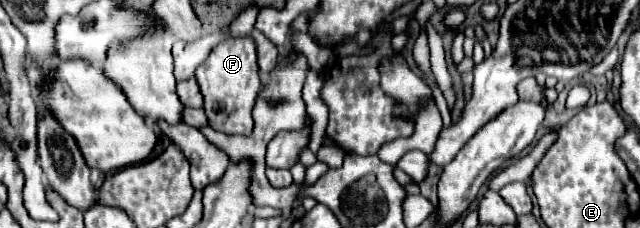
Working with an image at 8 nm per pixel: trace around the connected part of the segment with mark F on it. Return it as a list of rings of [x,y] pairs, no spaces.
[[[228,35],[222,43],[218,43],[208,59],[195,71],[195,78],[204,95],[204,109],[210,119],[210,127],[228,135],[250,135],[254,121],[252,121],[252,107],[260,93],[260,73],[256,63],[256,43],[250,35],[246,37],[232,37]]]

